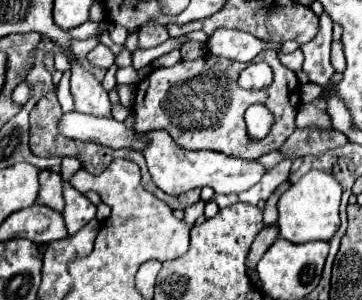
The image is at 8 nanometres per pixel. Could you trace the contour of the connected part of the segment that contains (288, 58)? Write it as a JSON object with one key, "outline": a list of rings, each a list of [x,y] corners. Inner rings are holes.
{"outline":[[[270,45],[276,53],[278,53],[278,57],[280,57],[280,61],[288,67],[288,69],[296,72],[302,69],[304,55],[300,49],[296,49],[294,53],[282,53],[282,45]]]}

